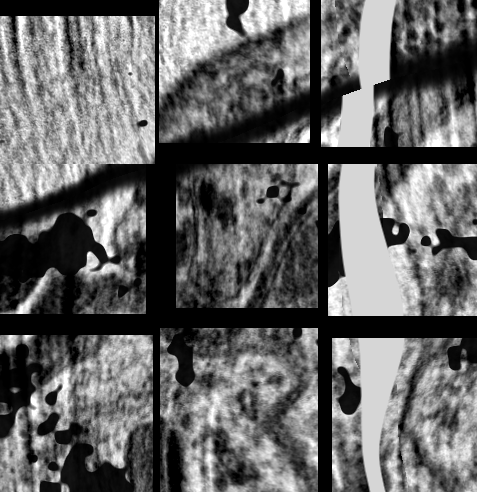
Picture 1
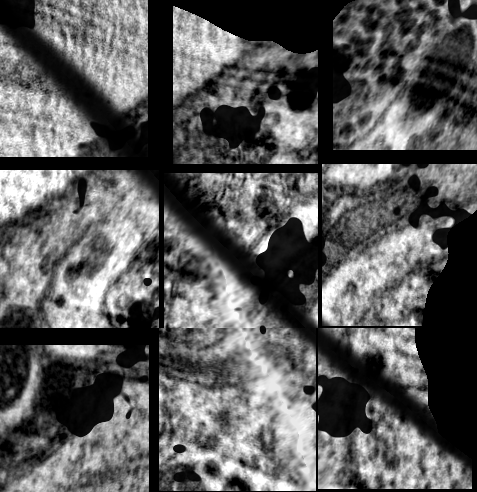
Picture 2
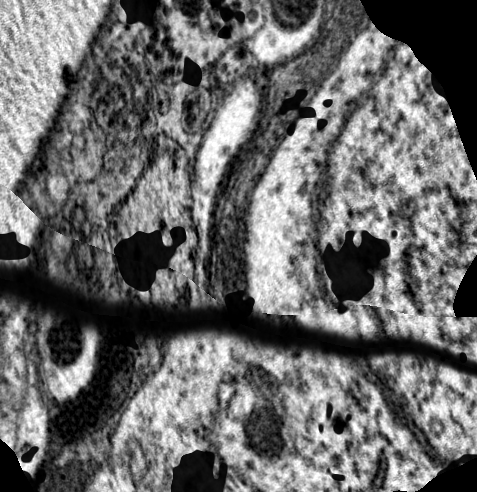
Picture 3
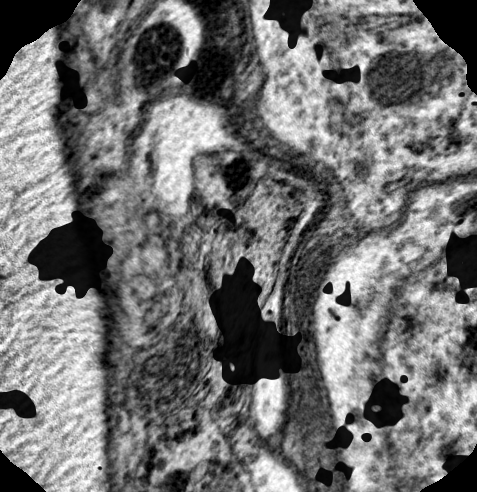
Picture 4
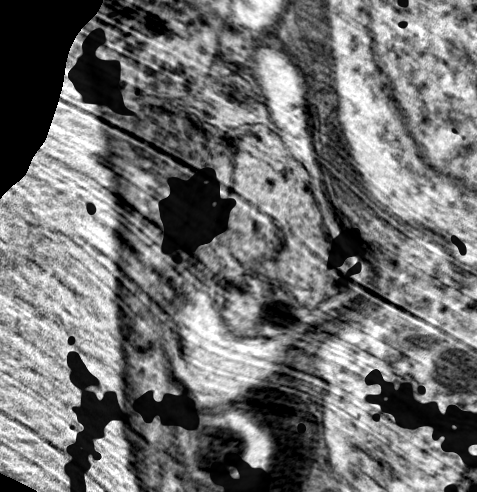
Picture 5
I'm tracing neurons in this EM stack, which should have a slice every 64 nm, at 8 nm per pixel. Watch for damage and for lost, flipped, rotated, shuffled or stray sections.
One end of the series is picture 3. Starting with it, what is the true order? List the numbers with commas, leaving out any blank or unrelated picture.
3, 5, 4, 1, 2

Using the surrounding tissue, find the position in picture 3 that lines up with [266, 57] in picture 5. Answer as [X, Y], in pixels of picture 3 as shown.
[243, 88]

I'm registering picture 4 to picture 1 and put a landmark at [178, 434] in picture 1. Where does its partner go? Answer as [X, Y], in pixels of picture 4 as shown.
[399, 117]

